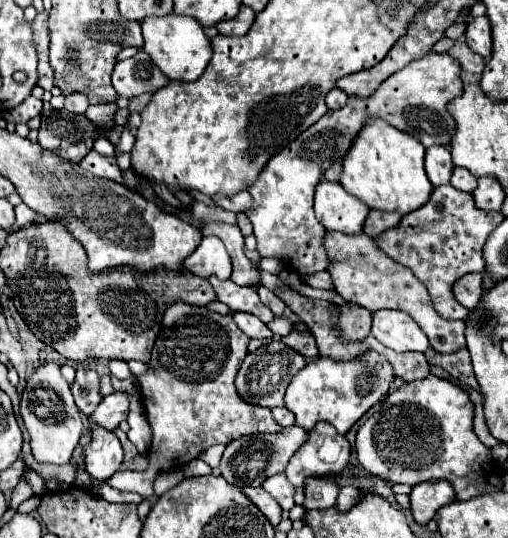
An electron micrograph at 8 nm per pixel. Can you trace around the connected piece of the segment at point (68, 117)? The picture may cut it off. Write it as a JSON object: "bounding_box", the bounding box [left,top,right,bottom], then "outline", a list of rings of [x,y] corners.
{"bounding_box":[39,108,141,164],"outline":[[[63,108],[63,110],[49,110],[49,112],[43,112],[43,114],[41,114],[39,144],[41,144],[45,150],[49,150],[49,152],[53,152],[53,154],[57,154],[57,156],[69,160],[71,164],[77,164],[77,162],[81,162],[81,158],[85,158],[85,156],[93,150],[95,134],[105,136],[107,140],[111,140],[111,144],[117,144],[117,140],[119,140],[119,136],[123,134],[123,130],[135,132],[137,126],[139,126],[139,122],[141,122],[139,114],[131,114],[125,126],[113,126],[113,128],[109,128],[109,130],[103,130],[99,124],[91,122],[85,114],[73,114],[73,112],[67,112],[65,108]]]}

